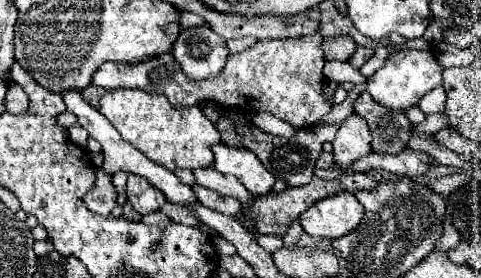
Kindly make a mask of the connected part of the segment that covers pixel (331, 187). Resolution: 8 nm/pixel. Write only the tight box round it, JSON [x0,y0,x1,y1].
[251,178,343,236]

